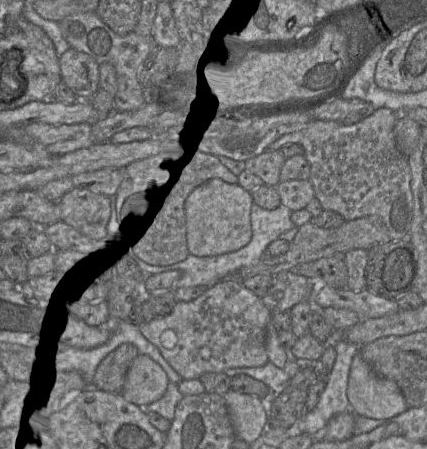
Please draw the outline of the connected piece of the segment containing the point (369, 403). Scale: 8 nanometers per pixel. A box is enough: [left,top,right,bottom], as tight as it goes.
[347,352,409,420]

